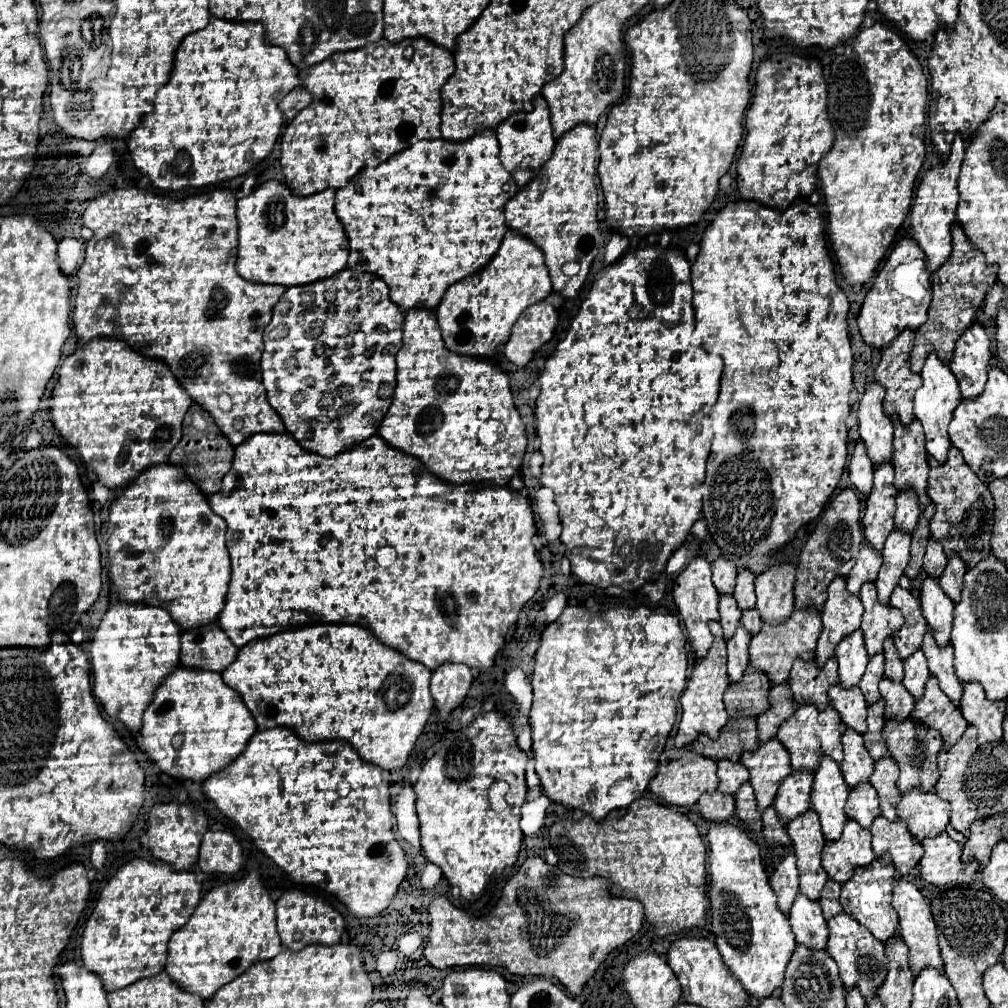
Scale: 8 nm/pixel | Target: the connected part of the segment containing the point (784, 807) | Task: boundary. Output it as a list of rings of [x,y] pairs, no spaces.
[[[797,771],[781,783],[773,807],[779,811],[777,815],[783,823],[793,821],[797,815],[803,815],[809,809],[811,785],[813,785],[813,775],[809,771]]]

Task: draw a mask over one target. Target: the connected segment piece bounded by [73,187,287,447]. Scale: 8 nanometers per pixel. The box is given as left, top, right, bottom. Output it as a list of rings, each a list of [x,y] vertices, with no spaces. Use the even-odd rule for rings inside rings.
[[[125,187],[125,189],[111,189],[105,195],[93,199],[87,209],[83,211],[83,225],[93,231],[91,241],[87,241],[85,249],[85,261],[77,273],[77,295],[75,295],[75,309],[73,309],[73,323],[75,323],[75,335],[81,343],[89,343],[95,337],[109,337],[117,341],[125,341],[133,347],[133,351],[139,351],[143,357],[159,359],[169,365],[173,375],[177,377],[179,385],[187,391],[187,395],[201,405],[217,423],[219,431],[229,439],[233,447],[241,445],[249,435],[255,433],[283,433],[285,427],[281,423],[281,417],[277,411],[267,401],[265,387],[261,383],[261,353],[263,353],[263,329],[271,321],[271,311],[277,303],[277,299],[287,291],[285,287],[277,285],[261,285],[261,283],[251,283],[239,277],[235,271],[235,259],[237,259],[237,219],[235,219],[235,209],[237,209],[237,199],[229,189],[213,189],[209,193],[193,195],[187,199],[171,199],[167,195],[155,195],[137,187]]]

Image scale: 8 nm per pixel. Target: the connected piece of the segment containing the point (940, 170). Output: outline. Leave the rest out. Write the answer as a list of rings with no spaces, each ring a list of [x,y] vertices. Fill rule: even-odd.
[[[955,135],[949,159],[945,163],[939,163],[931,171],[927,171],[915,193],[915,201],[911,207],[913,239],[917,241],[917,245],[923,249],[927,257],[929,273],[937,271],[937,267],[941,267],[951,255],[951,227],[955,223],[955,209],[959,203],[957,177],[959,177],[959,167],[963,163],[963,157],[965,157],[965,141],[961,135]]]

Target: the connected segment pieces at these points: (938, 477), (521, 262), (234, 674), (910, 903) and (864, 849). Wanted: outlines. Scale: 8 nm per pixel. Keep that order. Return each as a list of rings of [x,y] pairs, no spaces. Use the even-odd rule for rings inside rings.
[[[951,447],[949,459],[945,465],[939,465],[935,459],[929,459],[927,493],[937,507],[931,519],[931,537],[943,545],[947,559],[953,555],[959,555],[967,567],[975,567],[981,559],[989,557],[995,503],[987,485],[963,461],[961,451]]]
[[[507,231],[497,255],[479,273],[451,285],[437,307],[437,323],[445,347],[457,355],[491,359],[497,347],[509,341],[511,327],[533,303],[551,293],[551,279],[543,263],[541,249],[523,235]]]
[[[315,625],[257,639],[239,649],[237,659],[223,671],[223,681],[241,695],[257,721],[257,729],[287,727],[303,741],[347,741],[359,757],[385,771],[401,769],[433,711],[429,693],[431,671],[421,663],[381,645],[359,625]]]
[[[899,879],[899,881],[895,881],[895,889],[893,889],[893,907],[901,919],[899,935],[905,941],[905,945],[909,947],[909,969],[911,969],[913,977],[917,977],[921,973],[921,969],[925,969],[925,967],[937,967],[939,971],[943,971],[943,959],[941,959],[939,945],[937,945],[935,921],[931,915],[929,901],[921,895],[921,891],[911,881]]]
[[[853,819],[847,821],[841,839],[835,843],[825,843],[823,849],[823,869],[829,879],[837,883],[845,883],[845,879],[853,877],[857,867],[867,867],[873,859],[871,833]]]

